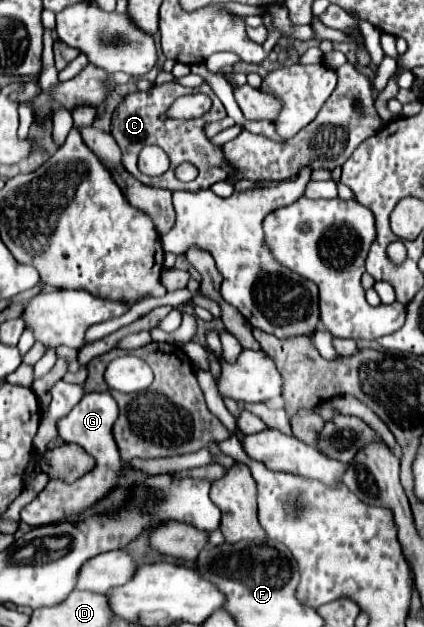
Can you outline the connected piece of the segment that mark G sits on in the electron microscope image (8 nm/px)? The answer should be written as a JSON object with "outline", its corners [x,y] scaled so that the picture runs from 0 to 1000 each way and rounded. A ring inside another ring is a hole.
{"outline":[[[243,624],[243,627],[200,630],[153,665],[134,671],[139,697],[158,707],[186,707],[224,732],[224,745],[205,758],[196,758],[186,767],[167,772],[139,764],[118,764],[106,780],[64,809],[54,809],[54,815],[47,817],[47,829],[80,841],[144,834],[167,825],[186,825],[196,815],[215,812],[229,799],[238,799],[267,783],[281,758],[300,751],[281,729],[276,707],[267,700],[267,675],[276,662],[281,662],[281,652],[276,652],[271,636],[262,633],[257,624]]]}

